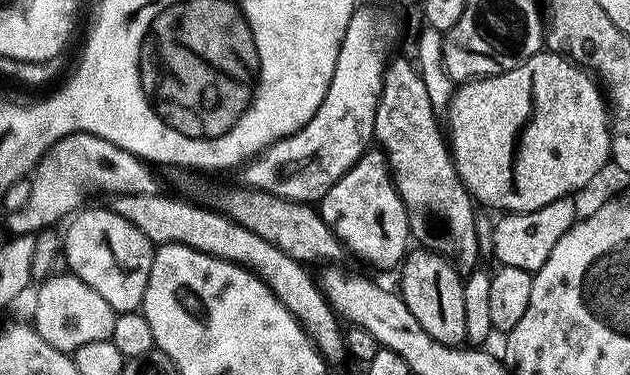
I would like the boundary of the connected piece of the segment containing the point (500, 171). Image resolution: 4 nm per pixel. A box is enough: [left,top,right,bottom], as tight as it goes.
[445,50,612,214]

